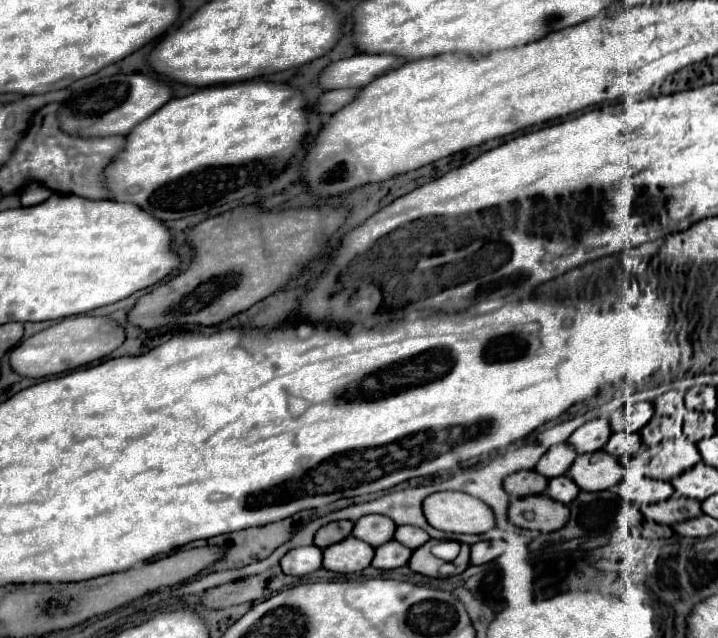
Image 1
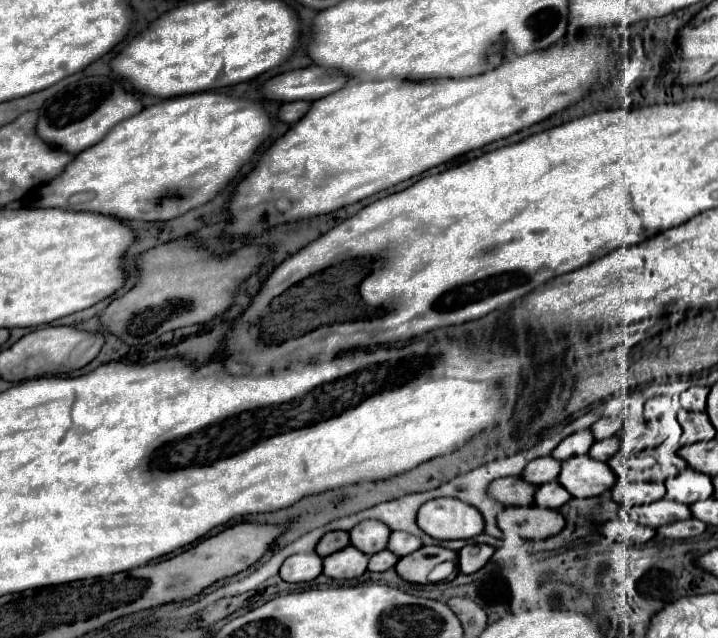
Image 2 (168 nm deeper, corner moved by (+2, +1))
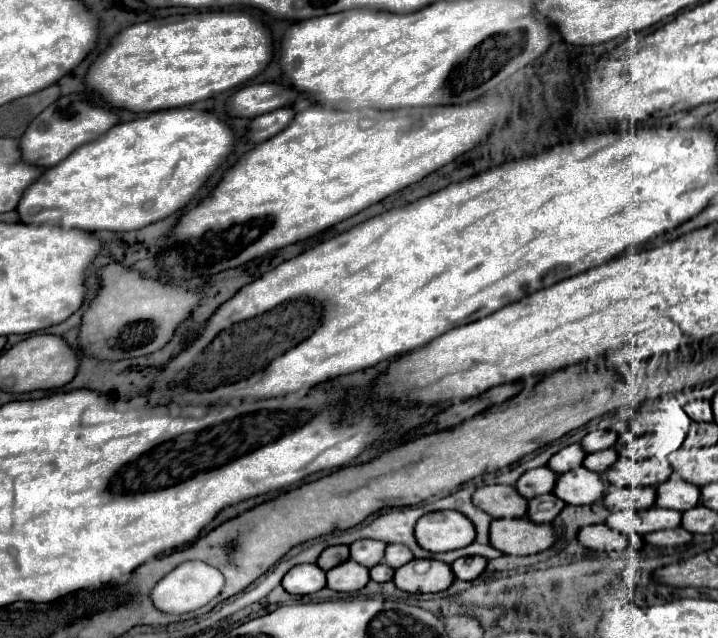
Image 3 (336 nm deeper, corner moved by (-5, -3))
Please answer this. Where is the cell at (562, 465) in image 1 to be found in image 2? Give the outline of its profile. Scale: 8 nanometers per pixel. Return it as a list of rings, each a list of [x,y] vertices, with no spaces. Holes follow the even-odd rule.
[[[537,457],[535,461],[527,463],[527,467],[523,469],[523,477],[533,485],[543,485],[547,481],[555,481],[559,477],[559,469],[561,463],[555,457]]]

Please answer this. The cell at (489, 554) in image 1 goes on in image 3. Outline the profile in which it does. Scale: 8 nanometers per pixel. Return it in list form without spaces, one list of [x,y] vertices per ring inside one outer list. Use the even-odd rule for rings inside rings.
[[[462,557],[458,561],[454,561],[450,567],[454,571],[454,577],[456,579],[462,579],[462,581],[474,581],[486,567],[486,559],[484,557]]]

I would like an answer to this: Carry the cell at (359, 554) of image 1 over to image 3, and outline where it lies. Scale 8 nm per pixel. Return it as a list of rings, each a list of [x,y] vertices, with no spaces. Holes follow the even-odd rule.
[[[344,561],[342,565],[330,569],[326,573],[326,579],[328,579],[328,587],[332,591],[352,593],[352,591],[362,589],[370,581],[370,575],[368,575],[366,567],[356,565],[354,561]]]

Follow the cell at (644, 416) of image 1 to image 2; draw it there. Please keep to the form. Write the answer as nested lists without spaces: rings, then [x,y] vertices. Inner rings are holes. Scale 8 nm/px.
[[[603,417],[595,425],[591,425],[591,433],[597,441],[601,441],[601,439],[617,435],[621,427],[623,427],[623,417]]]

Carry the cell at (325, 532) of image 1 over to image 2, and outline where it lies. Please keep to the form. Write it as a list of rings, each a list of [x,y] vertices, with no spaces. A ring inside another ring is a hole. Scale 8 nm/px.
[[[329,531],[319,539],[315,551],[319,557],[327,557],[327,555],[331,555],[331,553],[335,553],[347,545],[349,545],[349,533],[347,531]]]

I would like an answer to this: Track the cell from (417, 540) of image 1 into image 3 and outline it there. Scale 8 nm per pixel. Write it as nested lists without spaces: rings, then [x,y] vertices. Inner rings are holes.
[[[388,545],[382,561],[384,561],[386,565],[390,565],[392,569],[398,569],[398,567],[406,565],[406,563],[412,561],[412,559],[414,559],[414,557],[412,557],[412,553],[410,553],[408,547],[404,547],[404,545]]]

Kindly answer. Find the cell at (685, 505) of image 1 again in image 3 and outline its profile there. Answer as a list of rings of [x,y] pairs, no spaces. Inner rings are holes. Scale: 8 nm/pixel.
[[[650,507],[650,509],[640,509],[640,511],[630,509],[630,511],[610,513],[610,517],[606,519],[606,525],[618,533],[646,535],[660,529],[674,529],[680,525],[680,519],[682,519],[682,513],[678,511]]]

